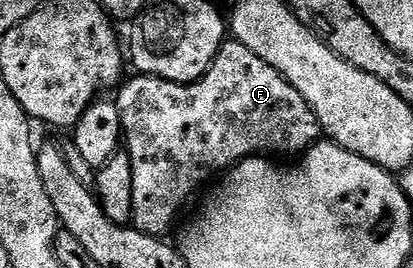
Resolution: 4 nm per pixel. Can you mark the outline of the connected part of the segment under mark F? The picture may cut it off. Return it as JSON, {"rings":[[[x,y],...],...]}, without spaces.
{"rings":[[[232,39],[223,42],[209,70],[189,85],[152,75],[134,78],[134,81],[124,82],[115,100],[117,110],[121,112],[123,145],[133,167],[131,225],[143,235],[168,238],[181,208],[196,195],[197,188],[207,184],[217,172],[232,169],[245,157],[277,155],[273,153],[301,155],[323,137],[319,119],[315,111],[311,111],[307,99],[303,99],[303,95],[299,95],[299,91],[295,91],[295,87],[271,67],[271,63],[259,59],[255,51]]]}

